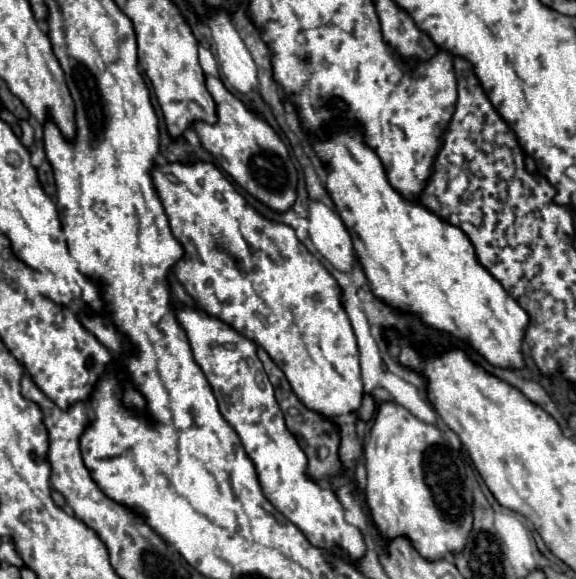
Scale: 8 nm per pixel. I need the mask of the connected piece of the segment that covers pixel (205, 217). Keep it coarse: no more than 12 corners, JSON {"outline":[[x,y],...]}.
{"outline":[[213,164],[155,166],[197,308],[363,452],[337,280]]}

